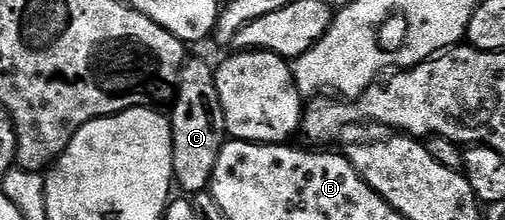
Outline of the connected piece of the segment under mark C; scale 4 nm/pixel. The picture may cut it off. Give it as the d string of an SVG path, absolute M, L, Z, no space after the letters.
M187 59L180 74L178 96L175 98L172 111L169 113L171 128L172 166L174 167L173 183L182 187L186 194L204 192L209 189L216 158L226 145L228 133L224 106L220 106L220 94L216 94L215 65L206 60Z

